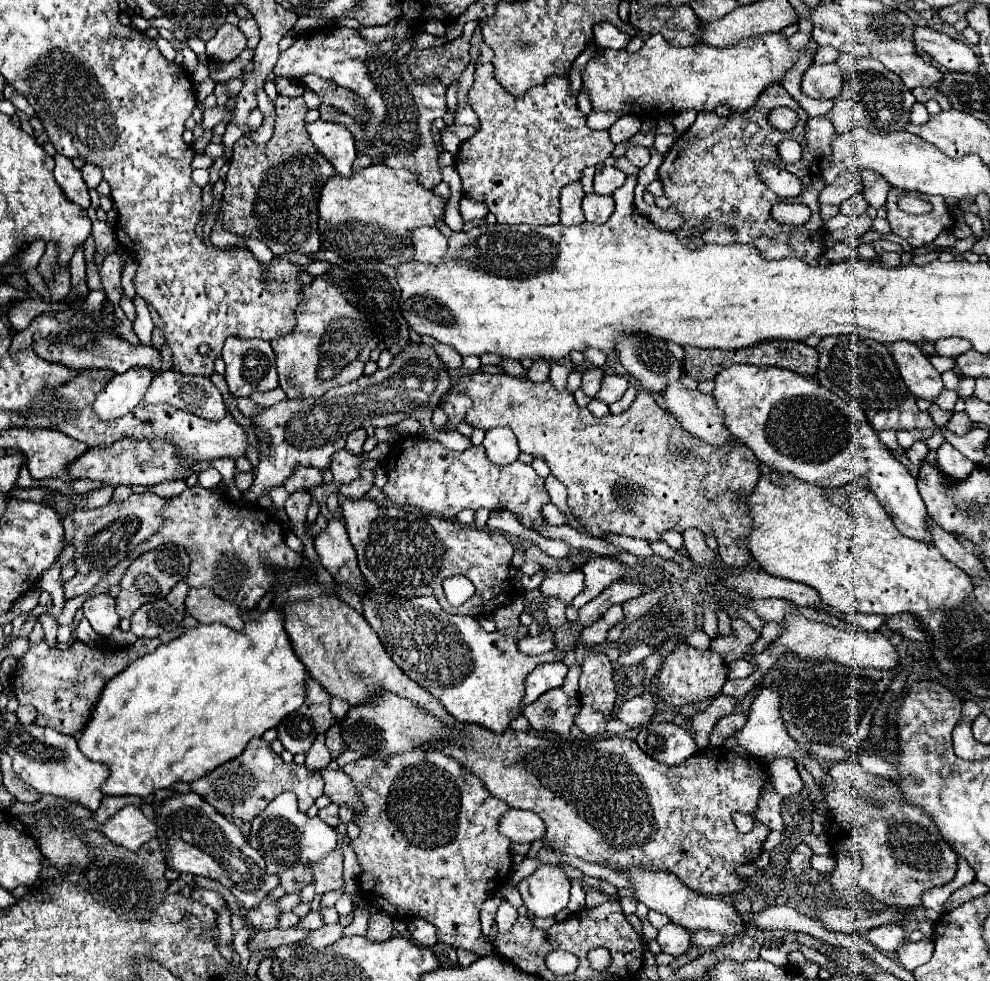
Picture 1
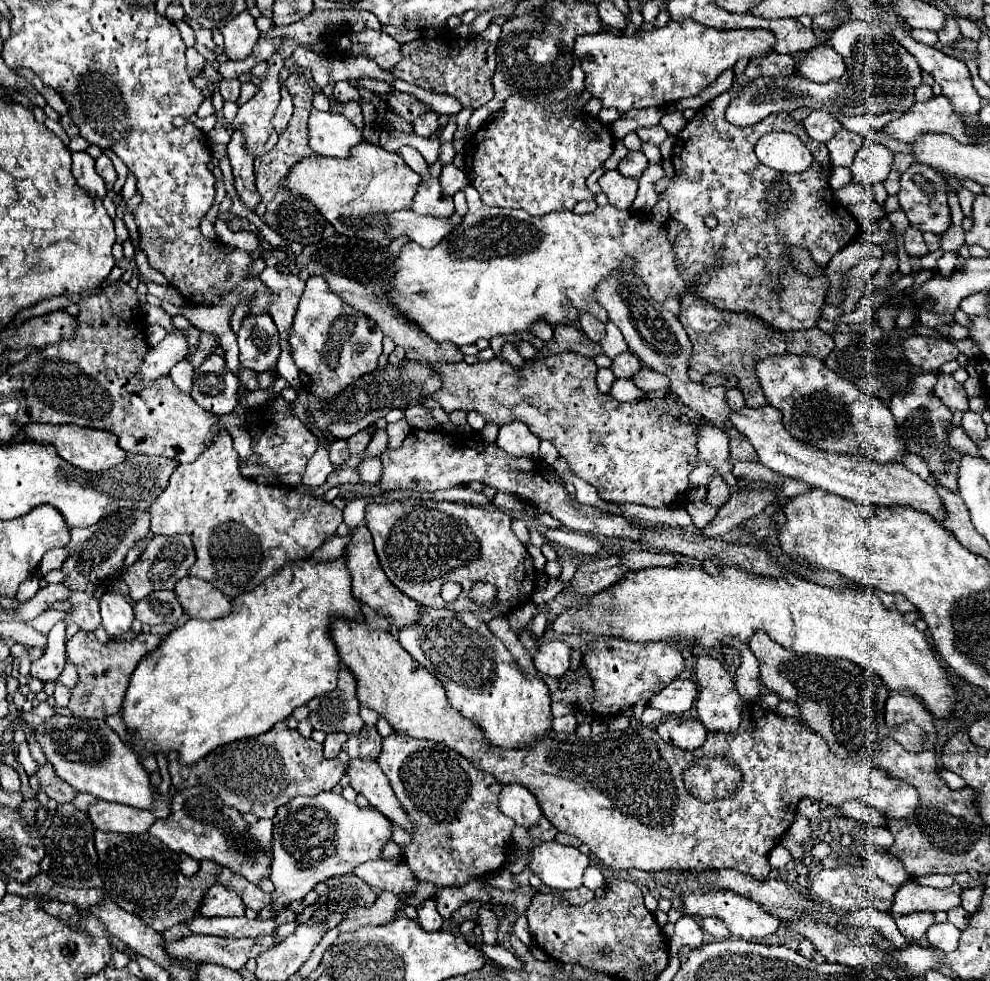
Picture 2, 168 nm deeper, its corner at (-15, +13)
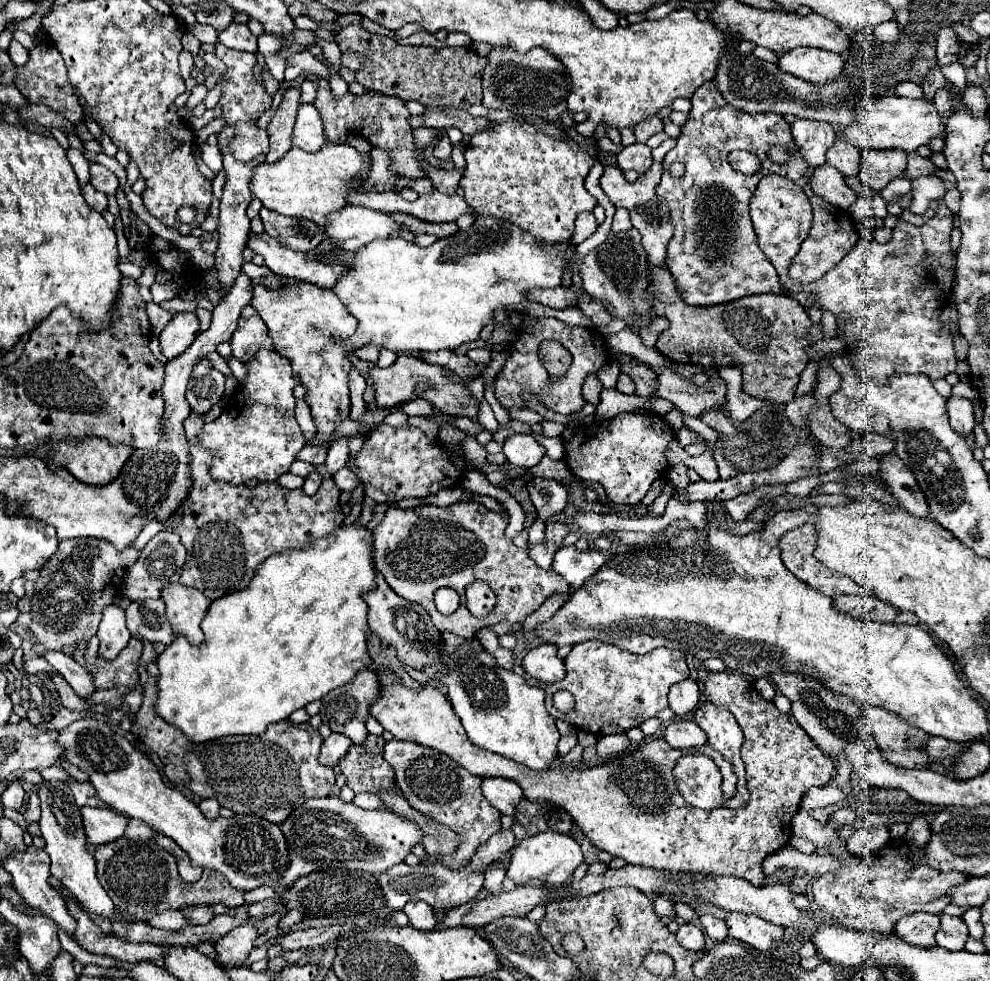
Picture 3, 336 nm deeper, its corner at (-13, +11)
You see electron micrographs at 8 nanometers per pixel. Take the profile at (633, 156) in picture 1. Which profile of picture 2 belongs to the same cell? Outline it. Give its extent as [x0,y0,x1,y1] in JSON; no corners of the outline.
[636,125,668,145]

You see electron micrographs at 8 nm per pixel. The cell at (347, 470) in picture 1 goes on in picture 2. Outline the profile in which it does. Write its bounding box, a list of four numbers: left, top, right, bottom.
[330,439,350,467]

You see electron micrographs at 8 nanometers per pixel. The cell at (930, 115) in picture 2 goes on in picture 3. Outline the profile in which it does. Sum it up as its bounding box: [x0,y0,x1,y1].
[836,97,946,151]

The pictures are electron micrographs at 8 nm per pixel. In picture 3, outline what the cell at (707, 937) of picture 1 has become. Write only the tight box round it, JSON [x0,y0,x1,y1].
[700,915,728,941]

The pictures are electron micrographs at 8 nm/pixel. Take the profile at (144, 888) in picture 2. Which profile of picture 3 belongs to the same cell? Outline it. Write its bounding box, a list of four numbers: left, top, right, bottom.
[88,837,244,921]

